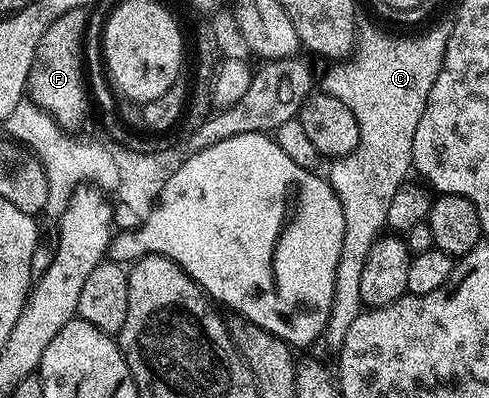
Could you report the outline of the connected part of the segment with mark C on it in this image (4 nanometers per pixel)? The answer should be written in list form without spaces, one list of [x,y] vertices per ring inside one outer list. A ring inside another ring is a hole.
[[[448,22],[416,37],[391,36],[372,24],[361,23],[356,33],[354,55],[333,63],[324,76],[323,91],[350,106],[354,118],[358,118],[360,131],[357,148],[349,156],[331,161],[330,188],[340,199],[338,207],[342,223],[342,251],[335,270],[330,318],[323,335],[332,354],[339,353],[347,330],[363,311],[359,289],[363,267],[387,223],[390,202],[394,194],[401,191],[404,175],[412,168],[414,130],[418,130],[418,118],[422,118],[422,110],[426,110],[434,78],[438,78],[438,70],[442,70],[451,33],[452,24]]]

